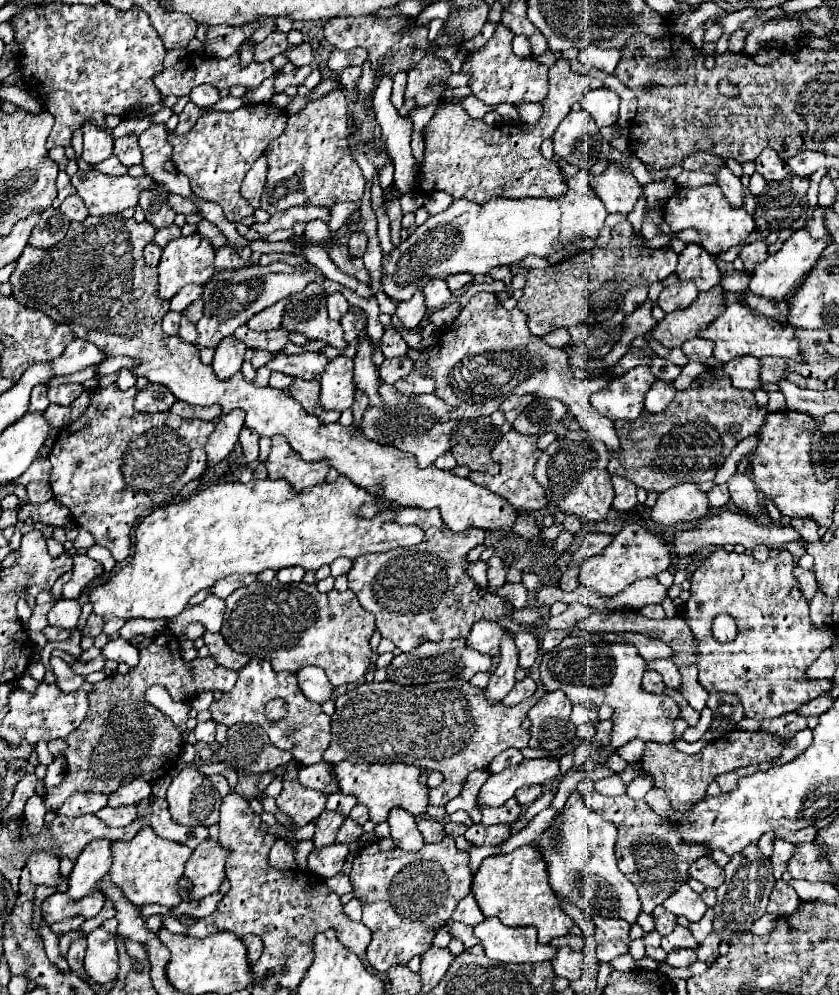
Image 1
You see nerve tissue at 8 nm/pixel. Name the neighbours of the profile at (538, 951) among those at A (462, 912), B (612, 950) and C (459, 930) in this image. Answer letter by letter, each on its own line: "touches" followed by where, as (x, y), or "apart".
A: touches (479, 922)
B: apart
C: touches (475, 936)

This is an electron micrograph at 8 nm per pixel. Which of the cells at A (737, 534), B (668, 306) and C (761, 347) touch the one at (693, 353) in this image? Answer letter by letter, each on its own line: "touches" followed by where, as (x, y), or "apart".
A: apart
B: apart
C: touches (711, 341)

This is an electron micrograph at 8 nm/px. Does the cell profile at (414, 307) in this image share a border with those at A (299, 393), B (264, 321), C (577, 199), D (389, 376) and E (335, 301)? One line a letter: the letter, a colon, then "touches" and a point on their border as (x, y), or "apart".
A: apart
B: apart
C: touches (409, 298)
D: apart
E: apart

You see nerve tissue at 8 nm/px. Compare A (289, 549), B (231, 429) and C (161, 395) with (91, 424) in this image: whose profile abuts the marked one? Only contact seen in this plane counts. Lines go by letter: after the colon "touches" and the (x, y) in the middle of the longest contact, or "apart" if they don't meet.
A: touches (160, 506)
B: touches (205, 446)
C: touches (142, 411)

